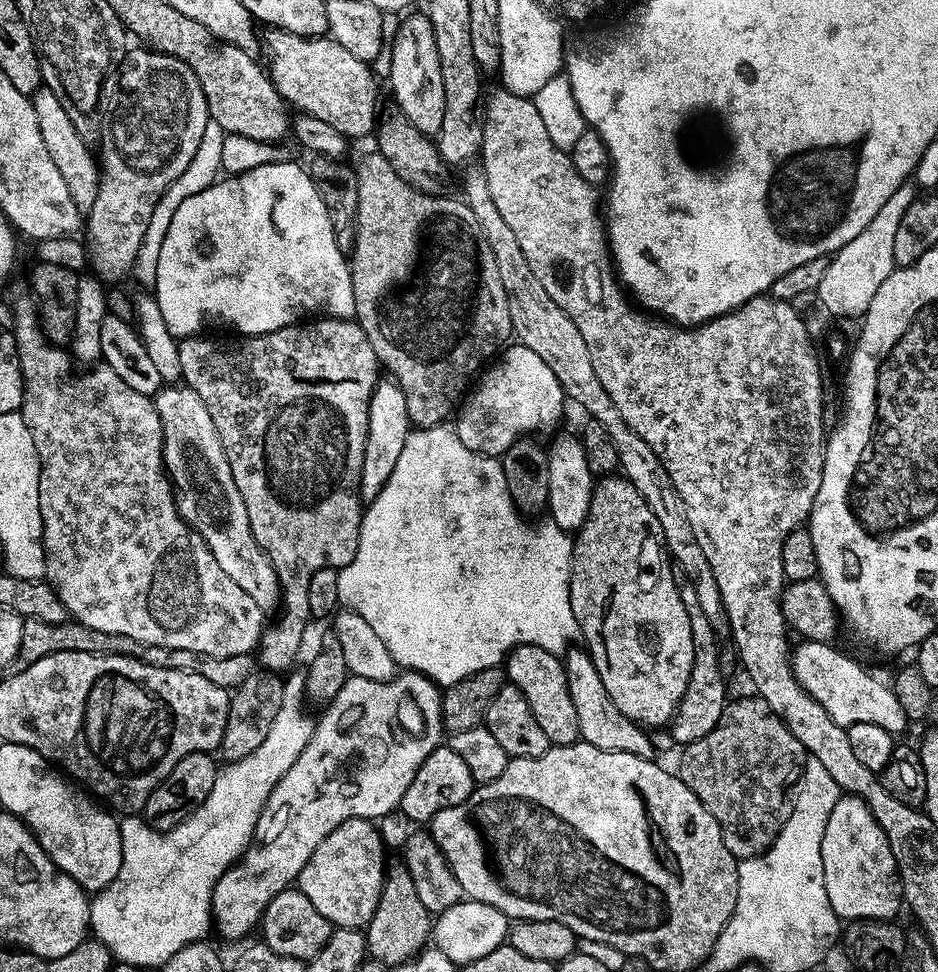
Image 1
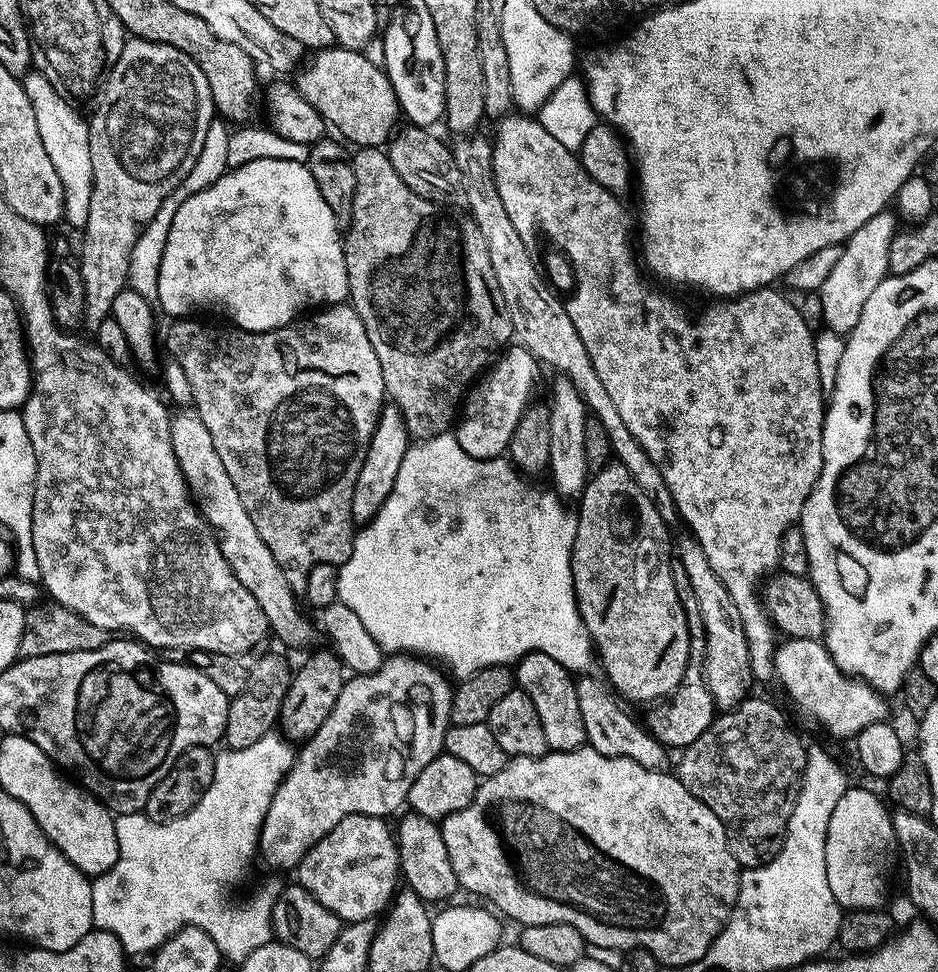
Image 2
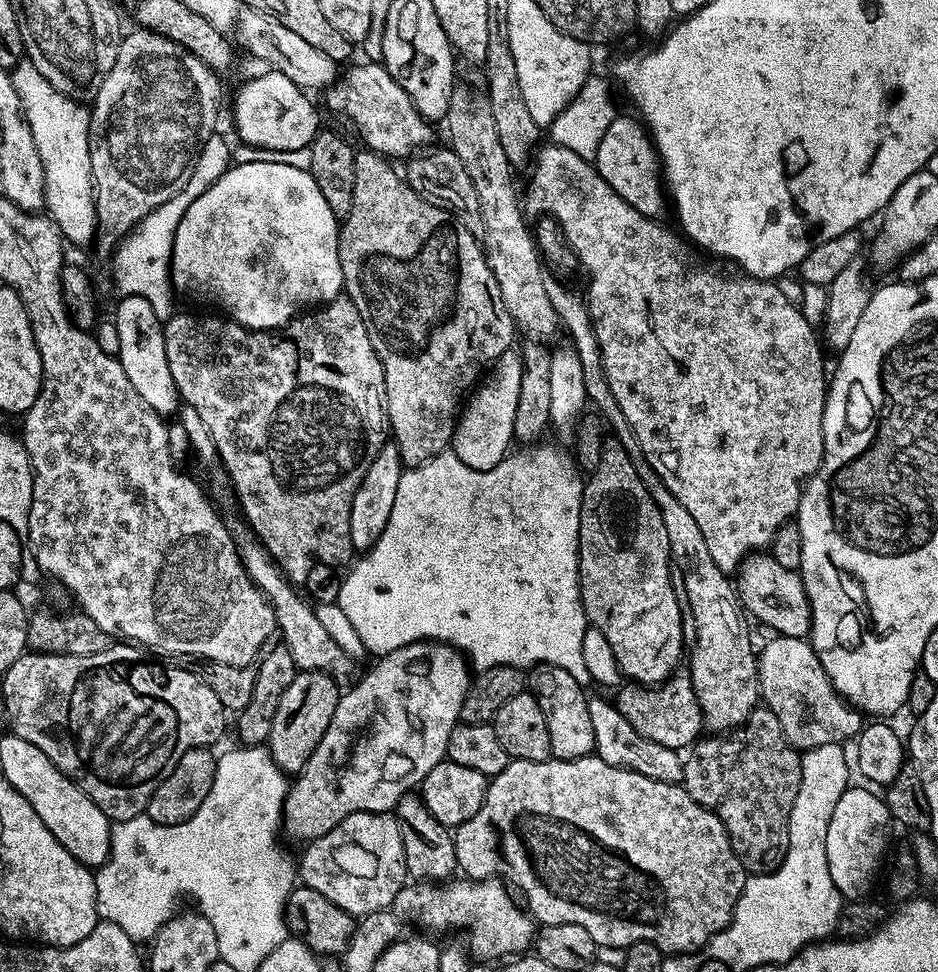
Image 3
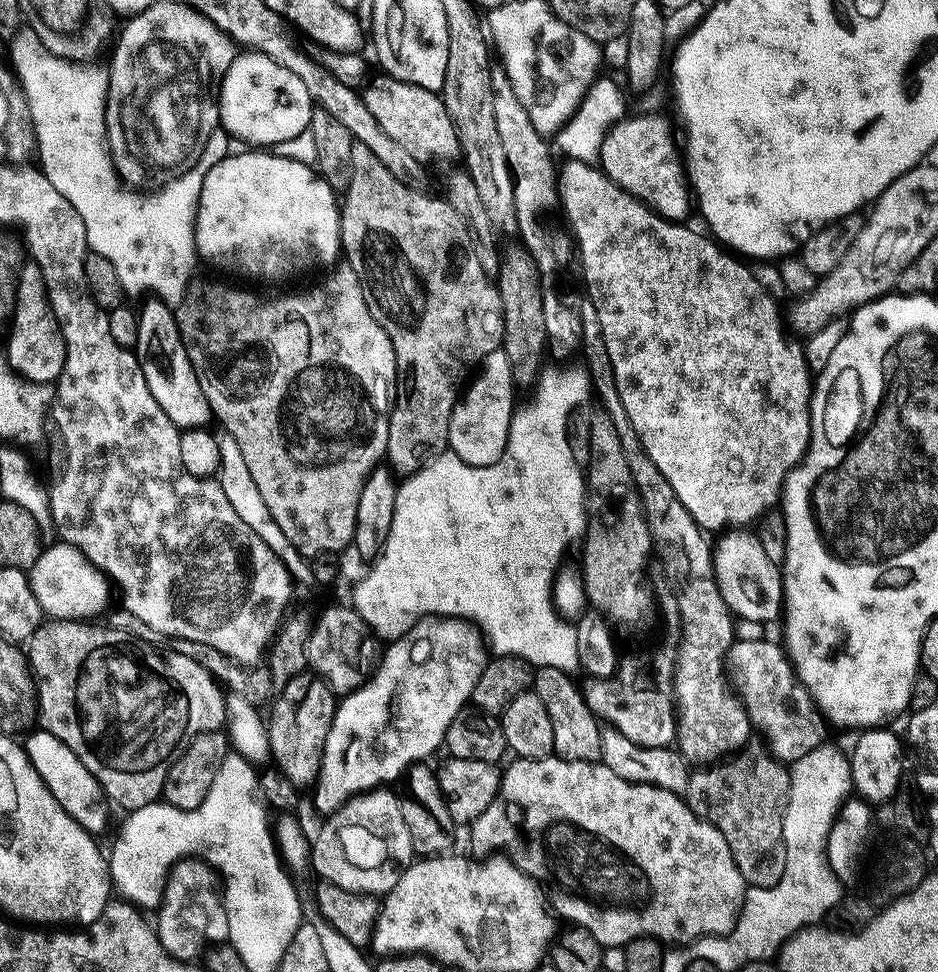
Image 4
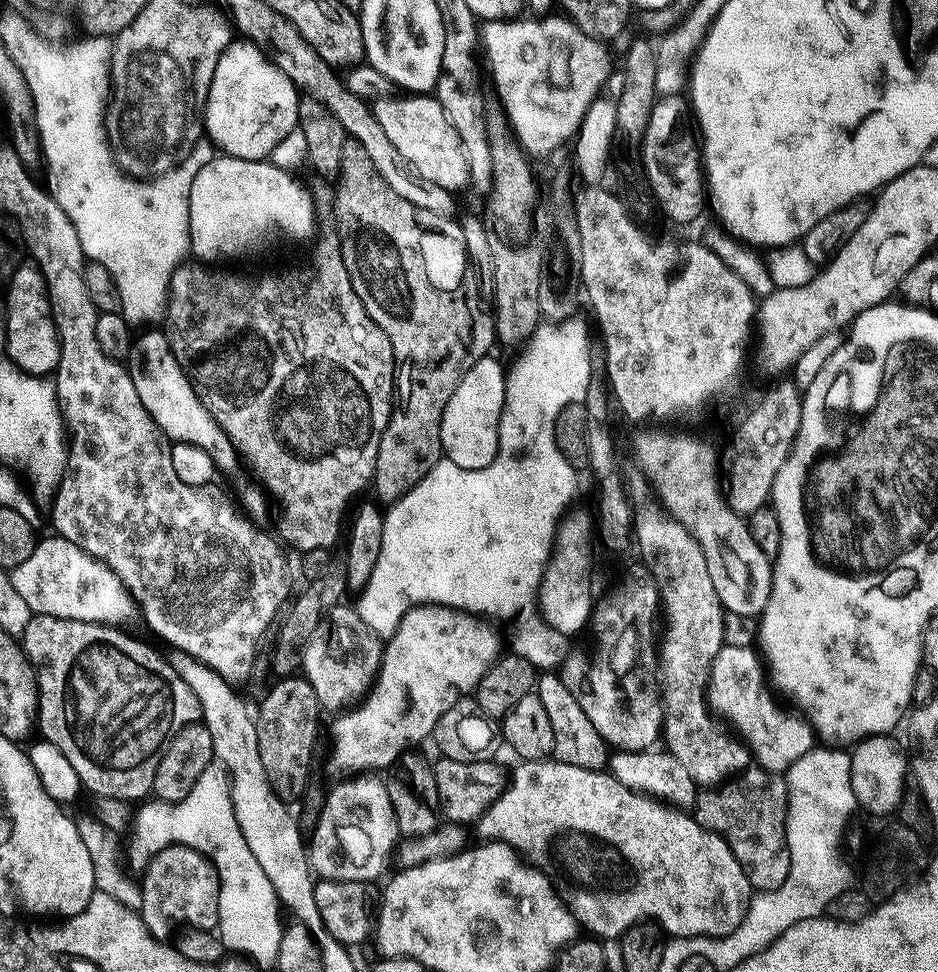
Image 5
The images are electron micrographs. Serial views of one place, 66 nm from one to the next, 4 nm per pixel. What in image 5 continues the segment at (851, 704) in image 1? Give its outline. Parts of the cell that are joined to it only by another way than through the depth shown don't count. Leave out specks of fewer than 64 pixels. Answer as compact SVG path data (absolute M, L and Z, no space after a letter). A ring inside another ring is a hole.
M731 644L721 648L716 655L715 667L719 675L721 672L728 679L724 684L722 704L728 711L734 712L742 723L748 724L744 728L744 736L752 743L760 759L757 761L769 770L786 770L794 760L802 758L802 754L814 747L818 740L817 733L809 721L807 724L802 717L776 705L775 698L764 685L764 668L756 657L757 649Z

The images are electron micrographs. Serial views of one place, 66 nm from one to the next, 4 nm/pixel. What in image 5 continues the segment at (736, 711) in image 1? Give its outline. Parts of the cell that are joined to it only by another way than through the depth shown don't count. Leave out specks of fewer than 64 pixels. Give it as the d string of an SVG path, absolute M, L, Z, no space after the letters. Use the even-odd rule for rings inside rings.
M755 766L756 768L748 768L741 776L736 776L733 780L728 780L725 784L720 784L717 788L714 786L704 786L697 791L696 803L694 805L694 815L698 823L706 830L716 832L726 842L726 846L730 846L730 850L734 854L734 858L738 858L738 866L742 866L742 870L746 874L746 878L752 883L756 892L769 892L778 886L782 886L782 882L786 882L786 874L790 874L790 850L786 842L786 818L788 817L788 781L783 775L777 774L775 771L769 770L763 766Z

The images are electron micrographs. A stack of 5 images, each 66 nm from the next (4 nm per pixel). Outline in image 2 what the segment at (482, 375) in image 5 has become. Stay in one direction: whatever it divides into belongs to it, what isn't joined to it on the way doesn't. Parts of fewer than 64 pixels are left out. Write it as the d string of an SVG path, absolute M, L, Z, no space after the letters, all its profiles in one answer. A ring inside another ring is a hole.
M512 347L491 365L487 375L467 393L454 428L455 447L470 454L475 460L495 460L507 449L522 414L530 407L533 399L532 391L536 388L536 375L542 371L541 365L525 348Z

